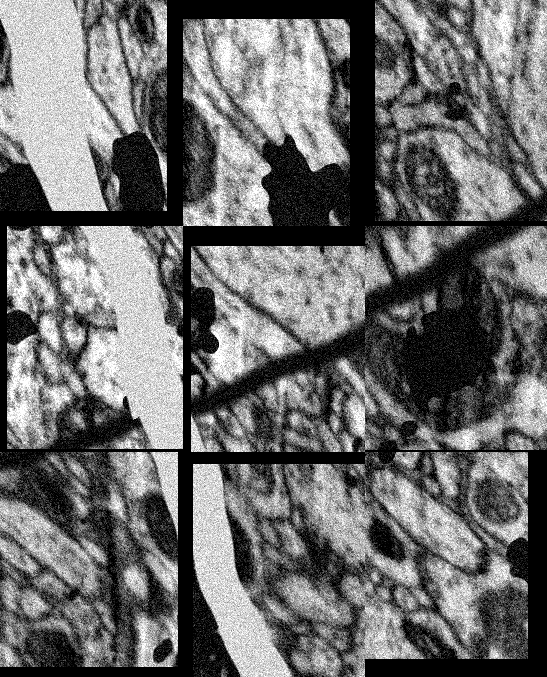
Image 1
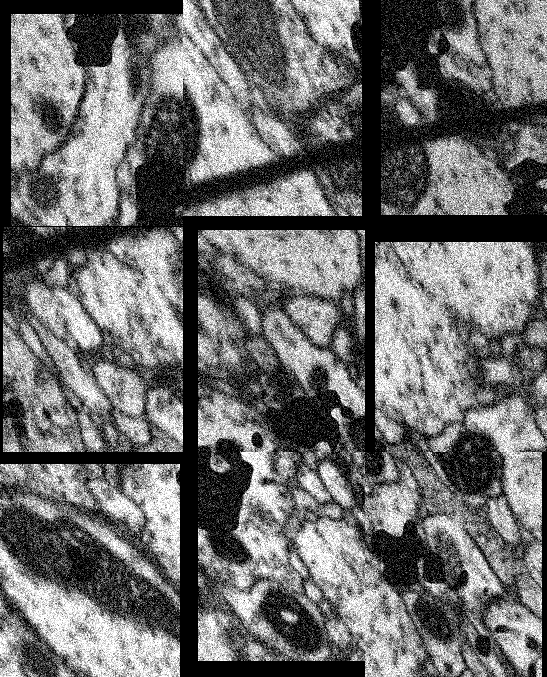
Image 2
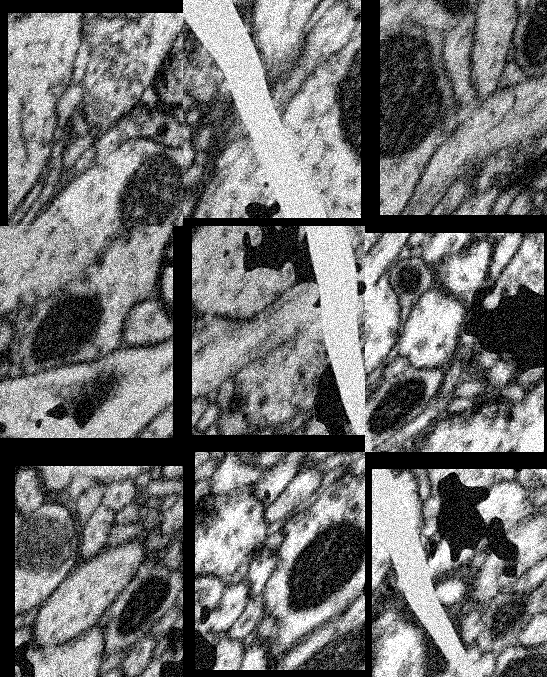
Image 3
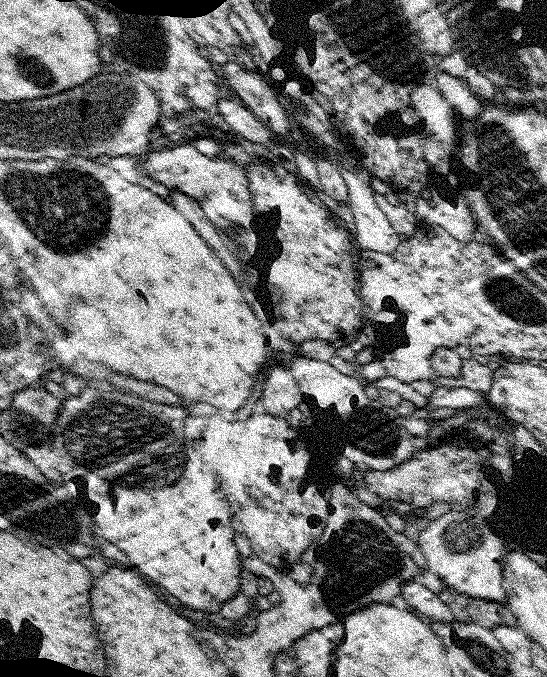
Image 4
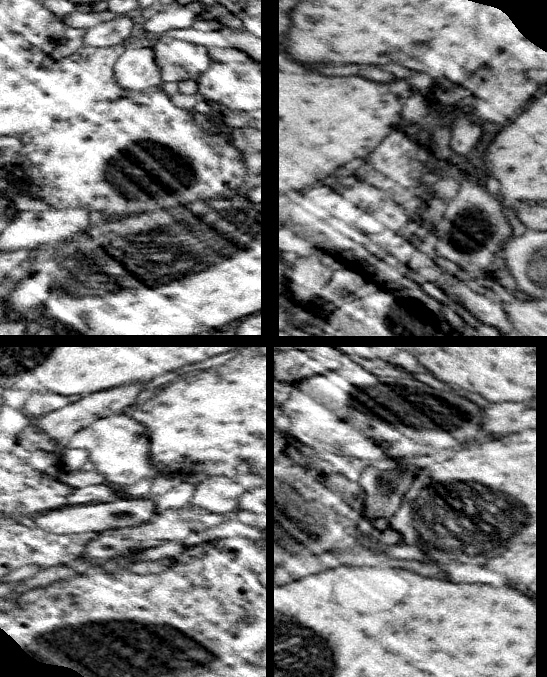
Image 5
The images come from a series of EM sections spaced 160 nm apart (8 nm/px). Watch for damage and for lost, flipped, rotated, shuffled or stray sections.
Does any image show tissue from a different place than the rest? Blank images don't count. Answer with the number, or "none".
none

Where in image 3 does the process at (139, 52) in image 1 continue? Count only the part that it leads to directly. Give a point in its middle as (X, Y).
(455, 45)

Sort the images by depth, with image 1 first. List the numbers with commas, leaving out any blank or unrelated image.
1, 3, 5, 4, 2

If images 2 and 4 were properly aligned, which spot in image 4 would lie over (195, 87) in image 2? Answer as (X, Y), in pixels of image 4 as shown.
(34, 240)

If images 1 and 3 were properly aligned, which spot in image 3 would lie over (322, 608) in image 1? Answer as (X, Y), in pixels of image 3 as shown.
(248, 603)

